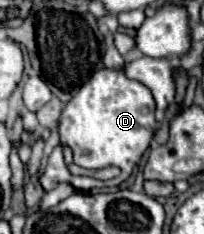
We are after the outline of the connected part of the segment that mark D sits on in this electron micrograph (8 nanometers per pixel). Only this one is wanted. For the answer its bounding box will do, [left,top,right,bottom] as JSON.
[40,68,156,192]

